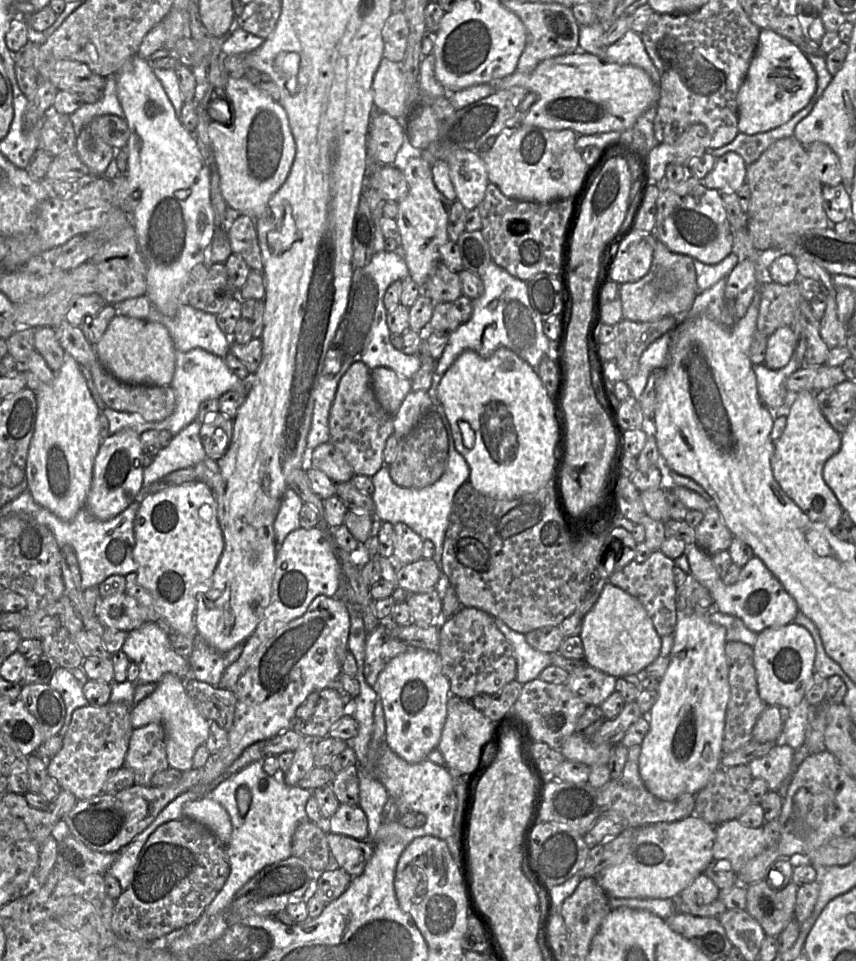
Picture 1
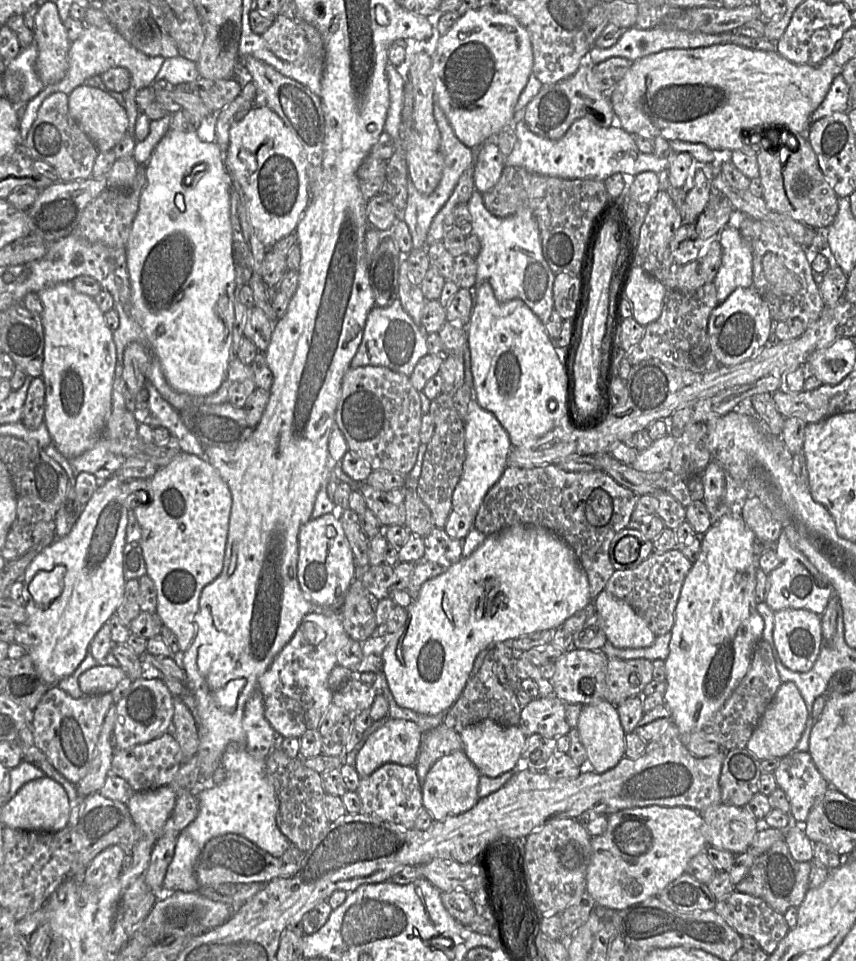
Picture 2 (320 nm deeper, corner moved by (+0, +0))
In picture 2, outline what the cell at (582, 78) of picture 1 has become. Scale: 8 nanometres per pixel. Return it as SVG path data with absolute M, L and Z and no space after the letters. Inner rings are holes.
M736 44L667 49L634 61L608 97L619 127L631 135L703 143L719 156L742 148L751 148L757 153L770 147L764 141L768 135L789 131L806 136L811 114L825 99L840 72L833 53L818 65L805 65L795 64L776 51L755 50Z

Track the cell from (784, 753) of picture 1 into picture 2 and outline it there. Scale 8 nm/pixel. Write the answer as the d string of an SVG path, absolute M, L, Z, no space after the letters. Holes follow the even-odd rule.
M796 750L784 756L773 774L790 802L791 823L803 825L817 800L831 787L808 751Z

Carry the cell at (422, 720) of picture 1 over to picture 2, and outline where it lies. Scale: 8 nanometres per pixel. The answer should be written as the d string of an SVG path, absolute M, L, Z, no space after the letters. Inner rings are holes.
M516 525L495 534L486 536L482 544L468 557L462 557L445 572L426 581L420 590L418 598L407 609L407 620L402 628L389 637L389 644L383 654L383 669L389 689L396 701L402 707L423 715L438 715L447 713L464 690L478 653L485 648L492 648L499 642L517 639L534 632L557 629L564 621L591 602L588 578L575 557L572 549L556 534L539 526Z

